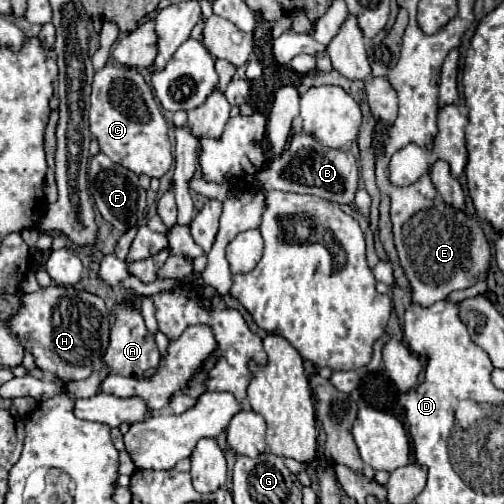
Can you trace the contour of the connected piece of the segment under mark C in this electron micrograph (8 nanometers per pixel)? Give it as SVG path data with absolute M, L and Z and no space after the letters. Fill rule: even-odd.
M107 62L95 72L89 126L91 136L95 136L99 142L101 152L137 176L147 174L149 178L163 178L175 162L167 134L167 122L159 112L151 86L135 68Z

